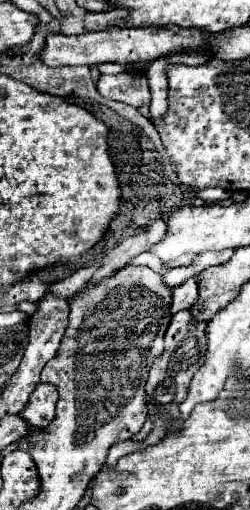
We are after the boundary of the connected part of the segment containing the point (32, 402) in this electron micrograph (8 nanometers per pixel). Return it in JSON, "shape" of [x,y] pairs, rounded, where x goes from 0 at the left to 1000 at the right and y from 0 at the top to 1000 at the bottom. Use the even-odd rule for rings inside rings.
{"shape":[[[156,751],[108,790],[108,798],[84,806],[84,818],[124,837],[180,839],[220,818],[220,786],[228,786],[228,763],[212,755]]]}

